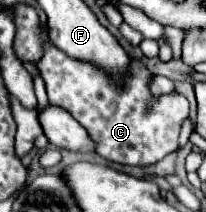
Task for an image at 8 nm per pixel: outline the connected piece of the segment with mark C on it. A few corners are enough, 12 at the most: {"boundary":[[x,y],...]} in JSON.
{"boundary":[[48,42],[38,68],[106,160],[148,166],[180,148],[189,102],[114,86]]}

